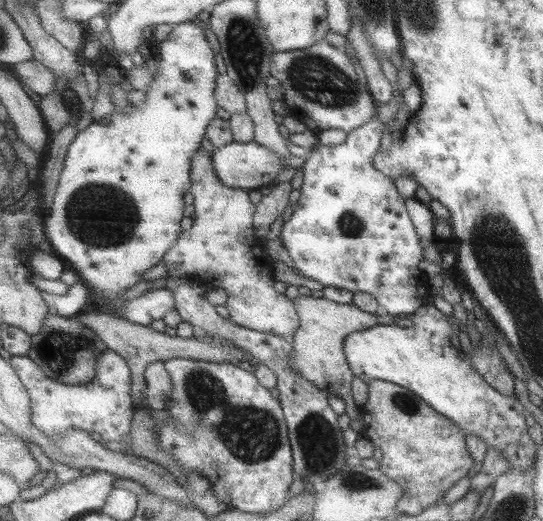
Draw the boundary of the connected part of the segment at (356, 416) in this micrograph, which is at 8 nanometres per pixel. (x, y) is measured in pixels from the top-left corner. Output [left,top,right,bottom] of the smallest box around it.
[288,295,378,420]

